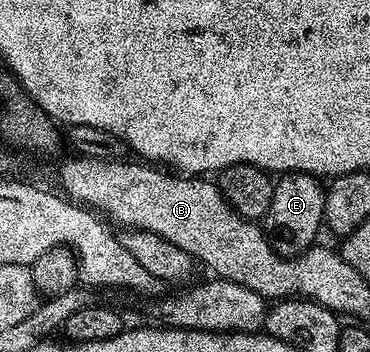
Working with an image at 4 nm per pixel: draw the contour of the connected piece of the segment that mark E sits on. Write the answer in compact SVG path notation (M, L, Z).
M285 174L275 179L270 208L262 226L269 239L275 243L276 253L284 258L297 258L319 239L316 237L320 234L320 226L322 230L325 225L325 193L325 183L314 174Z

